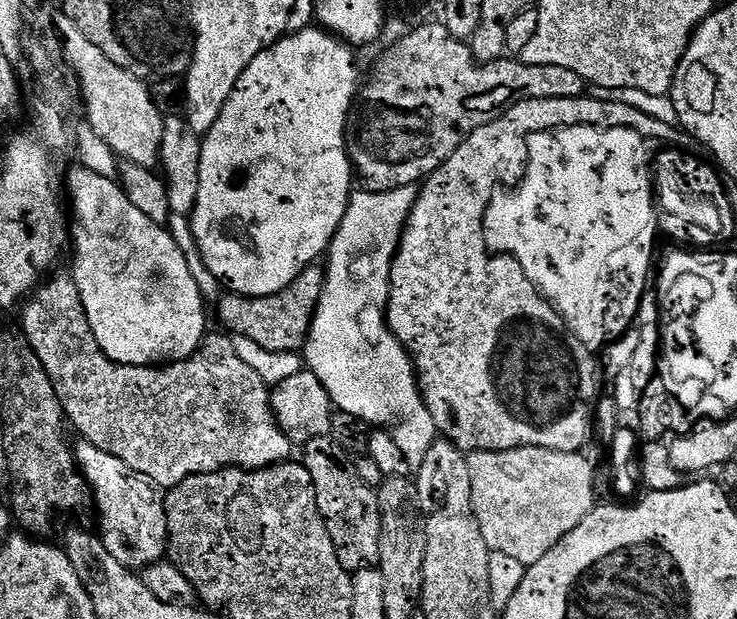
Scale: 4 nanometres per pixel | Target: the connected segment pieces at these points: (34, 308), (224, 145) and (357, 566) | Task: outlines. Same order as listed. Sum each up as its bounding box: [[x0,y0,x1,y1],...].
[[22,275,293,490],[190,30,362,296],[302,435,380,574]]

